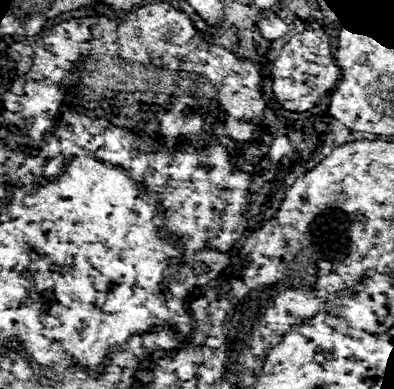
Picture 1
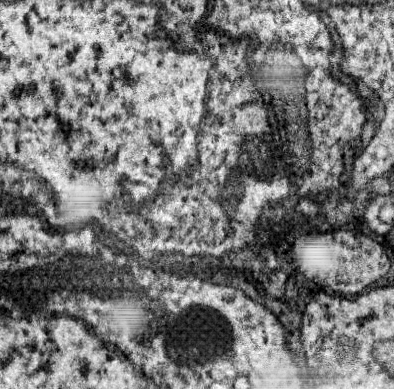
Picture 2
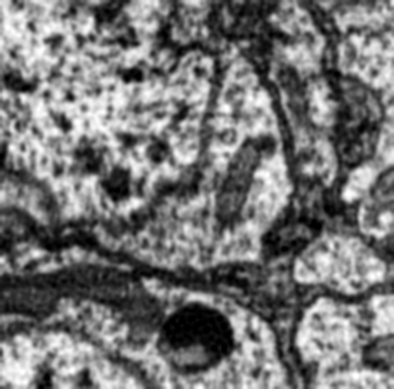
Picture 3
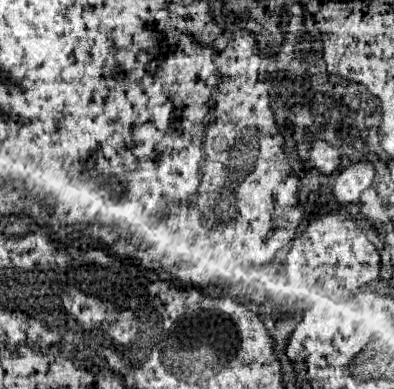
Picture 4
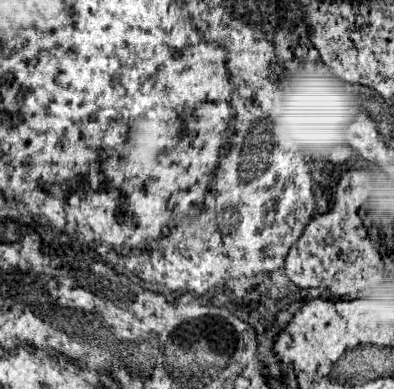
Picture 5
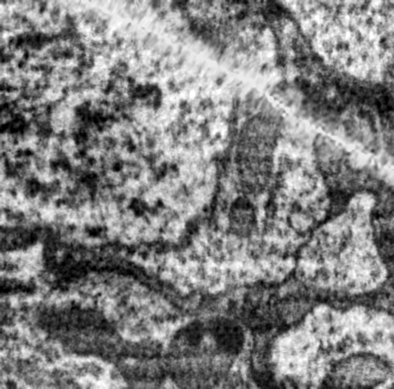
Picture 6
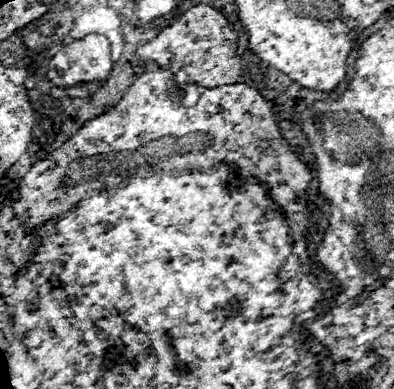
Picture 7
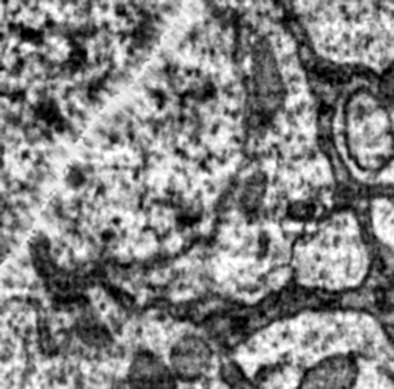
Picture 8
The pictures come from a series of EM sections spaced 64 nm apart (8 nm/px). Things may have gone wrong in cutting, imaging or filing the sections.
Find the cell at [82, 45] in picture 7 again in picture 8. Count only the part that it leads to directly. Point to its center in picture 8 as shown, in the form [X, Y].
[369, 138]

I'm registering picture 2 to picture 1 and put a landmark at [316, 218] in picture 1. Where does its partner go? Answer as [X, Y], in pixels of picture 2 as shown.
[209, 315]

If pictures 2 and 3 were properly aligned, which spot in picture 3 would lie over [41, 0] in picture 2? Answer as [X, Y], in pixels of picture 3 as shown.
[30, 0]

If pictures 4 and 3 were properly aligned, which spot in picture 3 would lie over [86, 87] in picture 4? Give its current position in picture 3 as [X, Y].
[91, 87]

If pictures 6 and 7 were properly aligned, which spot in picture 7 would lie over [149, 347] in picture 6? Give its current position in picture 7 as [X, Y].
[357, 191]

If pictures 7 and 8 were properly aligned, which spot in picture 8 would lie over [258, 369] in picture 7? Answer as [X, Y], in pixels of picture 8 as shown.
[12, 191]

